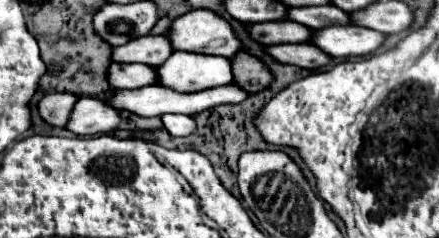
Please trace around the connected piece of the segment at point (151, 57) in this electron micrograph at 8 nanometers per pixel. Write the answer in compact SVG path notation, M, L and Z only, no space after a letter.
M147 35L129 41L127 45L113 47L113 61L119 63L147 63L147 65L163 65L167 57L171 57L171 41L167 35Z

